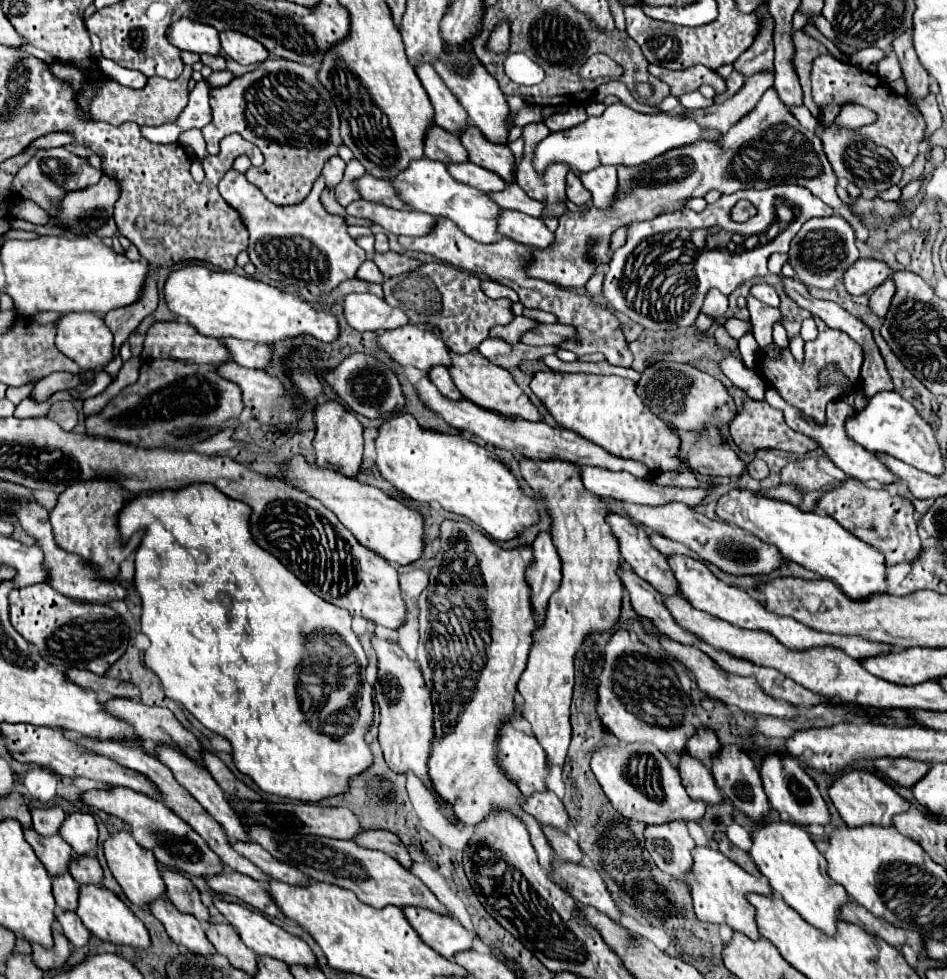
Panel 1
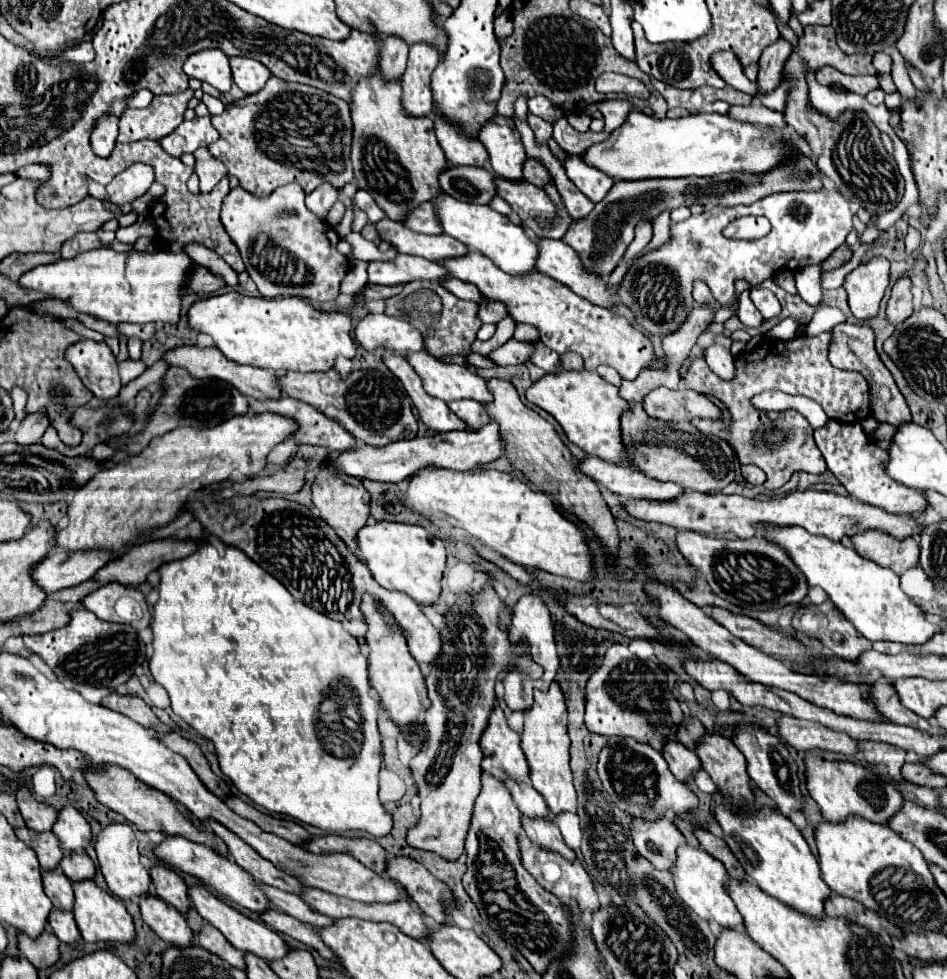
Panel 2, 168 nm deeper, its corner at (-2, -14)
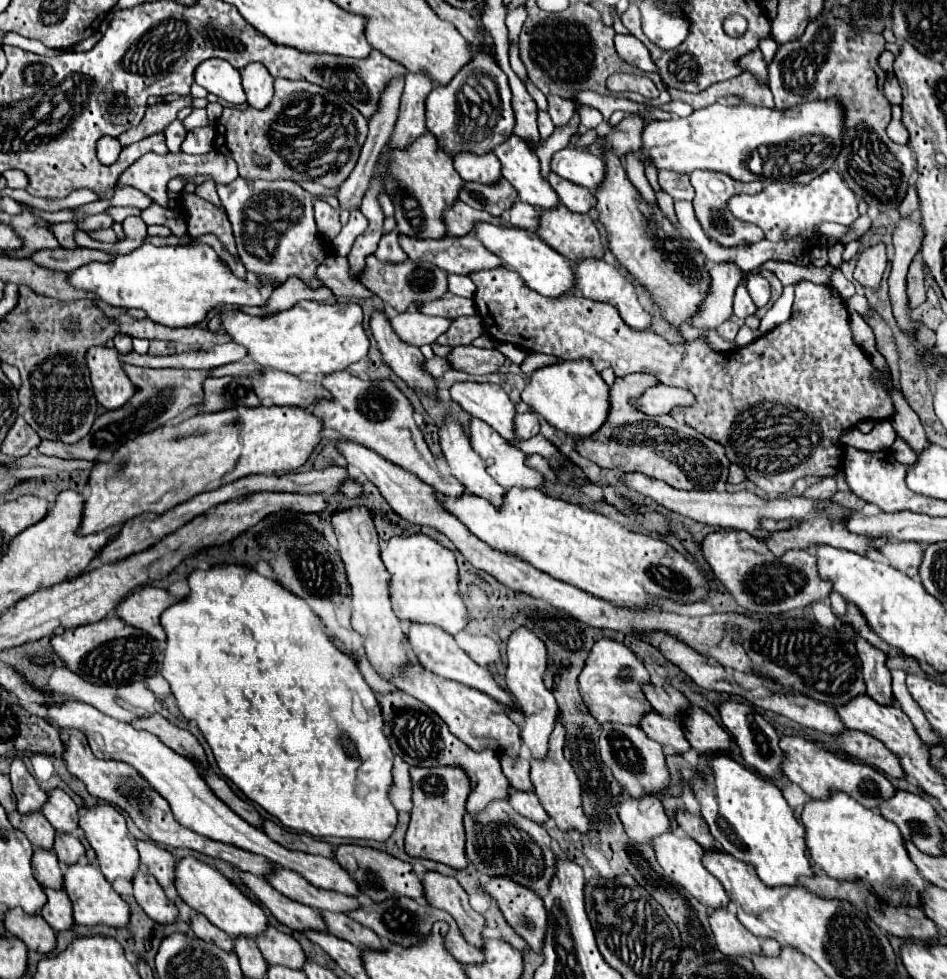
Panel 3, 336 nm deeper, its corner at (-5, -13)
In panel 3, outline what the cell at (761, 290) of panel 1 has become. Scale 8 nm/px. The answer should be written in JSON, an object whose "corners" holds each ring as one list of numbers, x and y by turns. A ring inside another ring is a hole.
{"corners":[[761,274,749,276,749,280,747,280,747,290,749,290,749,294,751,294,751,298,753,298,753,302,755,302,757,308,763,308,763,306,769,304,769,300,771,300,769,282,767,282]]}

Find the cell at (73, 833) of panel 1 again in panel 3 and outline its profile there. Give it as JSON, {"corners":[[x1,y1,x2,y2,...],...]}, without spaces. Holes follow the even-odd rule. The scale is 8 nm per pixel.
{"corners":[[55,788,49,794,49,800,43,808,43,816,51,822,51,826,59,834,71,834,71,830,75,830,79,826,77,824,77,820,79,820,77,818,77,804,61,788]]}

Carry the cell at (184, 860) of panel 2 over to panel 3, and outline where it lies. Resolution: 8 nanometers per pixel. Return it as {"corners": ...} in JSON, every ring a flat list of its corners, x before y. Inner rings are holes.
{"corners":[[237,870,241,882,247,886,247,890,251,892,253,900,257,900,261,906,265,906,281,924,289,926,291,930,325,930,321,914,309,906,301,906,289,898,285,898,283,894,279,894,277,890,273,890,265,878,261,876,253,876,253,874,245,874,241,870]]}

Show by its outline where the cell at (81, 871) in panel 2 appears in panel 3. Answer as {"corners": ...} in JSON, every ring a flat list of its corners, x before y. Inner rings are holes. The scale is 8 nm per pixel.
{"corners":[[57,834,53,852,55,852,55,856,59,858,59,862,63,862,65,866,71,866,71,864,77,864,79,856,85,854,85,848,83,848,83,844,81,844,77,838,73,838,71,834]]}

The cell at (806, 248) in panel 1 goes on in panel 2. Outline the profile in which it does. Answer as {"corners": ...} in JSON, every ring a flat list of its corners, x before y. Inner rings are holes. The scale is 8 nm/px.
{"corners":[[842,245,834,255,830,255,830,259,826,259,826,263,822,263,822,271,834,269,834,267,842,267,848,257,850,257,850,249,846,245]]}

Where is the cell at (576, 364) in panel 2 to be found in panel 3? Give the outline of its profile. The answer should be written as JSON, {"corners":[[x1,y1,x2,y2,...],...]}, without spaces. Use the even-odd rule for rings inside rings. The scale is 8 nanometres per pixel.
{"corners":[[529,354,527,360,521,364,521,370,531,374,535,370,541,370,545,366,551,366,551,364,557,364,559,358,557,356,545,356,545,354]]}

